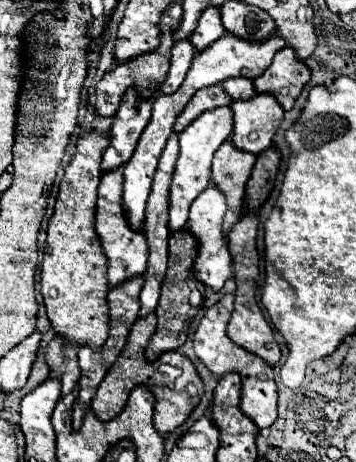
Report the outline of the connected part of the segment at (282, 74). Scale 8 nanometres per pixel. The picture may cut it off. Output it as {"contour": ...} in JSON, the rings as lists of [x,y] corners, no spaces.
{"contour":[[[285,46],[275,54],[273,64],[255,78],[255,90],[273,94],[283,110],[291,110],[309,78],[311,68],[289,46]]]}

